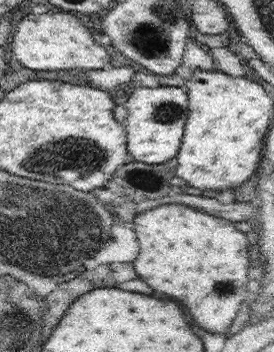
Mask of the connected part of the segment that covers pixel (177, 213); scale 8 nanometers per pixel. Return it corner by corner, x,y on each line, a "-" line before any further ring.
160,205
134,219
134,231
140,243
140,253
134,261
136,273
156,291
162,291
188,307
190,317
198,327
208,333
226,333
234,321
242,301
248,295
248,241
244,232
240,233
230,221
214,217
204,211
190,209
186,205

